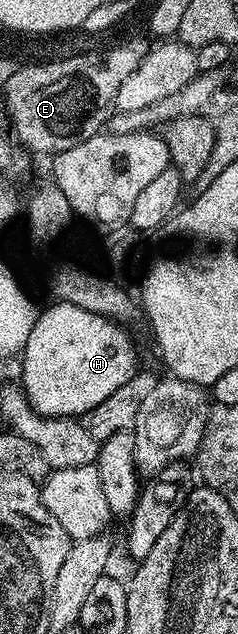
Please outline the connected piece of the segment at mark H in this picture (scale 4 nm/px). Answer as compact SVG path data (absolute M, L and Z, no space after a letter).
M56 301L54 305L40 313L21 351L21 389L41 416L87 416L115 390L132 381L135 346L120 323L85 312L85 308L77 308L77 304Z

